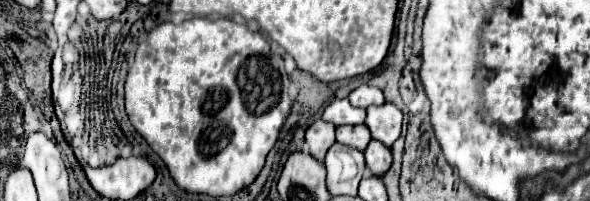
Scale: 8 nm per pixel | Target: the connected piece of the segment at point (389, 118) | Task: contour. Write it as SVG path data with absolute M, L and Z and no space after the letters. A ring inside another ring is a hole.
M382 104L382 106L368 106L366 108L366 120L370 134L374 140L380 140L386 146L392 146L400 136L402 126L402 112L394 104Z

